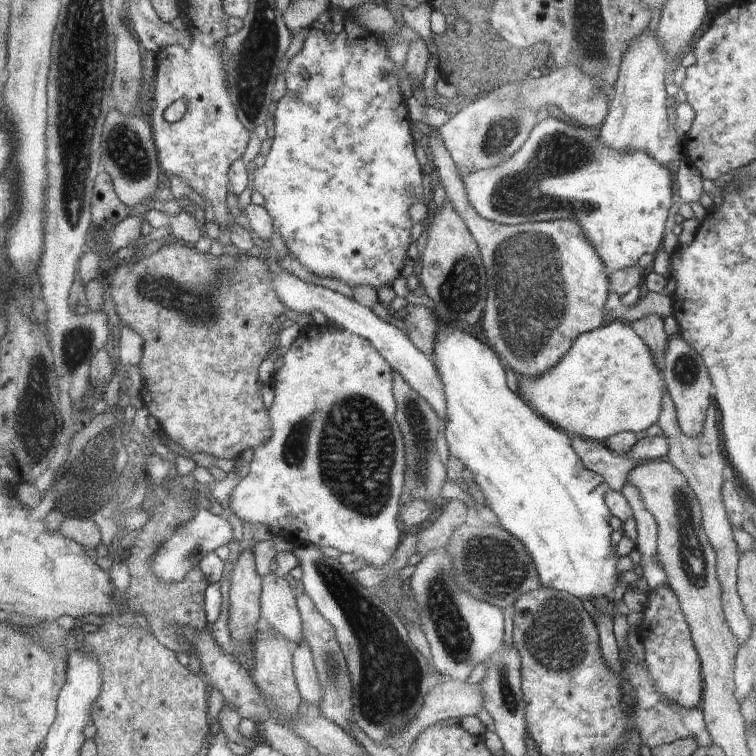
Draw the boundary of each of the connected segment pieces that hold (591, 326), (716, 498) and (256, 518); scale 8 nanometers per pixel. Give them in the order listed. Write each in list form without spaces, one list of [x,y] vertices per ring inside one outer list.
[[[436,130],[430,132],[430,160],[438,169],[448,202],[460,214],[464,224],[477,242],[482,262],[487,272],[487,298],[481,317],[484,336],[504,358],[504,362],[517,376],[538,378],[551,371],[567,356],[574,342],[584,332],[595,331],[604,322],[604,302],[608,298],[607,265],[600,260],[596,247],[584,236],[583,228],[576,220],[549,220],[517,225],[501,225],[481,217],[467,197],[462,172],[444,148]]]
[[[666,394],[663,398],[663,410],[659,419],[656,420],[658,426],[662,428],[664,436],[668,439],[670,450],[666,458],[672,463],[672,466],[684,475],[688,481],[688,486],[692,492],[696,494],[696,500],[701,506],[702,513],[702,530],[706,532],[706,538],[710,541],[716,555],[717,578],[722,588],[722,610],[726,616],[726,622],[732,630],[732,634],[738,638],[738,642],[746,642],[752,628],[750,628],[751,619],[744,612],[740,597],[736,590],[737,584],[737,568],[740,552],[734,537],[732,535],[731,524],[729,523],[728,514],[724,503],[722,502],[721,488],[724,484],[724,468],[726,468],[727,460],[722,455],[720,447],[720,432],[718,428],[718,407],[714,398],[711,399],[711,406],[707,410],[706,424],[702,436],[690,438],[686,436],[680,425],[678,424],[677,412],[670,395]]]
[[[310,325],[303,327],[298,338],[292,342],[290,348],[283,356],[282,368],[276,370],[272,377],[271,385],[275,391],[274,402],[271,404],[272,436],[268,444],[255,448],[250,462],[250,471],[246,477],[238,480],[238,484],[232,490],[232,502],[230,510],[232,521],[239,528],[245,521],[250,524],[264,524],[270,529],[272,536],[279,536],[296,545],[314,544],[320,548],[336,548],[338,552],[354,554],[354,557],[362,558],[372,568],[382,568],[395,558],[396,552],[402,543],[402,530],[398,524],[398,506],[404,486],[404,446],[402,446],[402,434],[398,430],[399,423],[394,420],[396,404],[392,396],[392,368],[378,349],[364,337],[347,330],[336,328],[333,325]]]

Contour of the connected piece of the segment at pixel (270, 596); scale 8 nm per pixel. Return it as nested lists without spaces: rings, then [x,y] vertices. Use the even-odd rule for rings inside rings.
[[[272,571],[262,577],[262,615],[278,636],[288,640],[292,647],[302,642],[303,619],[299,615],[298,600],[292,594],[290,578],[274,576]]]

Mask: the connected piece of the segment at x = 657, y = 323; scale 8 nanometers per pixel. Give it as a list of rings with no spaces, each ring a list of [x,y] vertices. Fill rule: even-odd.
[[[648,314],[648,316],[631,323],[632,328],[651,347],[660,372],[664,370],[664,355],[669,340],[666,332],[664,332],[663,322],[664,320],[658,314]]]

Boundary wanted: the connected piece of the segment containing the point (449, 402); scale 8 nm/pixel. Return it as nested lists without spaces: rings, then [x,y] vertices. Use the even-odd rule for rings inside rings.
[[[438,323],[436,334],[434,334],[434,346],[432,346],[432,362],[434,362],[434,366],[436,366],[436,370],[439,372],[438,376],[440,376],[440,382],[444,386],[444,394],[446,394],[446,412],[448,412],[448,418],[443,421],[444,427],[441,433],[444,450],[449,452],[449,456],[454,456],[454,458],[458,458],[462,462],[463,470],[469,473],[472,480],[476,482],[484,496],[484,504],[494,512],[501,526],[526,546],[528,554],[534,560],[541,586],[569,592],[572,596],[580,596],[580,600],[585,600],[590,605],[592,604],[590,598],[606,597],[610,600],[608,594],[616,588],[616,582],[618,582],[618,570],[616,570],[618,554],[616,553],[617,548],[614,548],[614,544],[610,540],[612,528],[610,528],[608,522],[612,518],[612,513],[606,501],[609,486],[604,478],[593,470],[588,470],[582,464],[580,457],[576,454],[574,448],[572,448],[572,444],[570,444],[570,439],[564,432],[557,429],[551,422],[544,420],[543,417],[534,411],[531,405],[523,400],[523,397],[514,394],[508,388],[508,384],[506,384],[506,372],[504,372],[502,364],[498,362],[496,354],[486,344],[482,344],[480,340],[472,338],[471,334],[462,332],[458,328]]]

